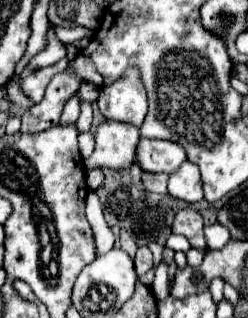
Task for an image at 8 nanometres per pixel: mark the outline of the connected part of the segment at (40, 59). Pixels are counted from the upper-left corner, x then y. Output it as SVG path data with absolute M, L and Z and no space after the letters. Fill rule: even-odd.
M50 27L48 29L48 45L46 45L46 49L42 51L42 53L38 53L32 61L30 61L30 65L28 65L28 69L22 73L22 77L28 77L34 69L38 69L38 67L48 67L48 65L54 65L56 61L60 61L64 55L66 55L66 51L64 51L64 45L54 37L54 31L52 31L54 27Z

